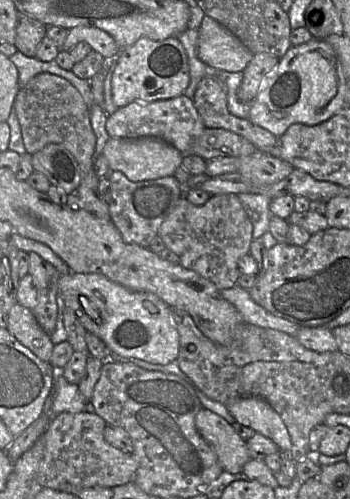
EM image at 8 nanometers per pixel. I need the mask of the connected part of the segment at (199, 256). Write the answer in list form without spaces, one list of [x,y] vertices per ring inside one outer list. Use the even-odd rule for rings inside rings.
[[[237,194],[210,196],[202,206],[193,205],[185,197],[182,197],[162,222],[158,236],[162,238],[167,248],[179,256],[180,264],[184,268],[195,271],[210,280],[221,291],[232,288],[238,283],[241,276],[238,270],[238,260],[250,253],[250,245],[253,241],[253,224]]]

